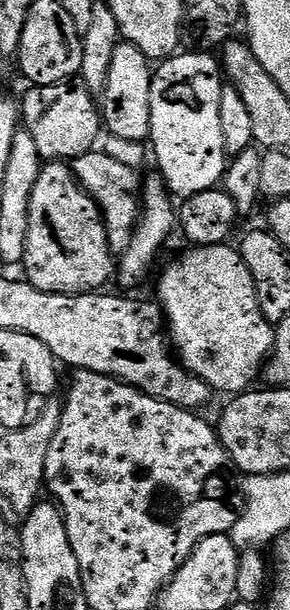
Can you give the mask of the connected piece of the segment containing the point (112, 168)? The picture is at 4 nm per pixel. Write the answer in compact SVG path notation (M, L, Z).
M99 149L88 151L82 157L71 160L72 171L80 182L80 188L100 206L100 216L108 234L108 244L113 256L119 257L128 248L128 241L136 226L138 208L142 202L142 179L137 168L121 165L114 157L106 157Z

